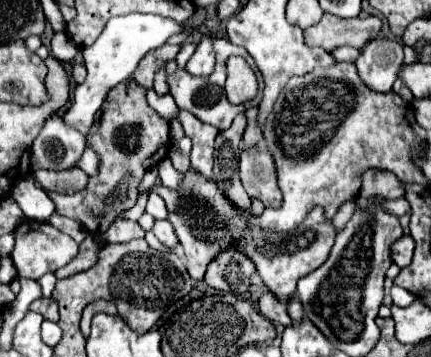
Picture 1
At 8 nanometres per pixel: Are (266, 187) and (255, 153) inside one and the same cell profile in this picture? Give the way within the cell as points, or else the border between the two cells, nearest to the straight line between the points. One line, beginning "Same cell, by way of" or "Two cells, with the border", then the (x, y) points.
Same cell, by way of (256, 172)

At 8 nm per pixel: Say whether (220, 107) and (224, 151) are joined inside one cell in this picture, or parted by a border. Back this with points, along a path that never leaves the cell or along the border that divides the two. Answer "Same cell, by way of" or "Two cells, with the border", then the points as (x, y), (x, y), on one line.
Two cells, with the border (221, 131), (228, 129), (231, 126), (233, 119), (236, 116), (239, 116), (242, 112), (244, 112)

